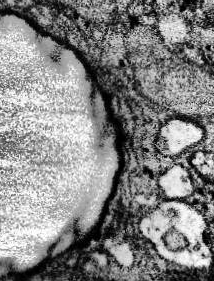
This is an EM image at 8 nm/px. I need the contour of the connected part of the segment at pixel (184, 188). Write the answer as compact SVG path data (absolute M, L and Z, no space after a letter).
M179 164L167 168L159 176L159 188L163 190L163 196L167 200L173 200L173 198L181 198L183 200L183 198L189 198L195 192L195 186L191 182L189 172Z

